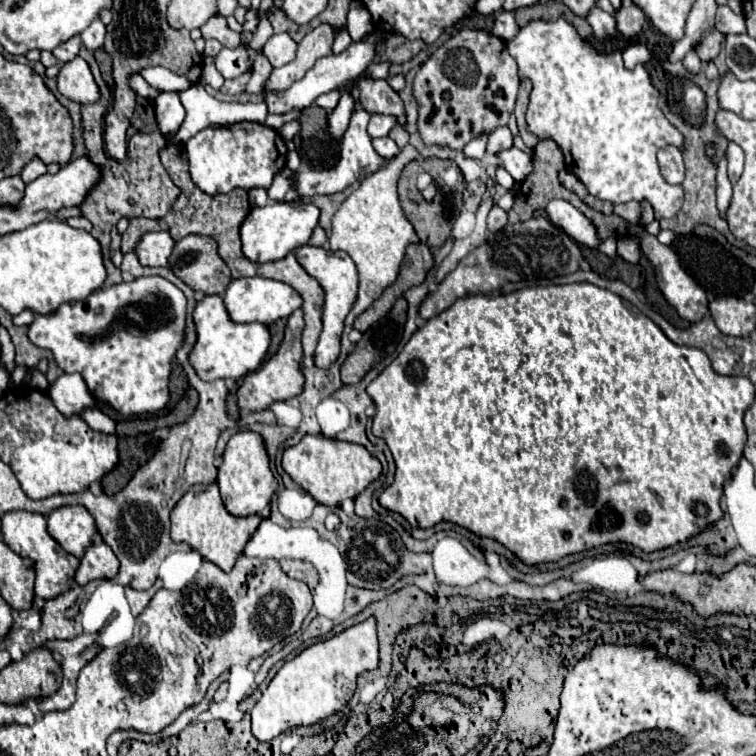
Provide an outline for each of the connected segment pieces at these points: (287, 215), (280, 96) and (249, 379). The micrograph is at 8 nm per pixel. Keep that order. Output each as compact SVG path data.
M300 200L270 202L266 206L252 208L240 226L244 256L260 264L284 258L290 250L296 250L298 246L304 246L310 240L312 230L318 226L318 216L320 216L320 210L314 204L304 204Z
M372 32L368 36L366 42L354 42L348 50L344 50L342 54L330 54L330 56L324 56L324 58L318 58L316 64L304 74L302 80L294 82L288 90L268 90L264 92L264 102L268 106L268 112L270 114L286 114L290 110L304 110L308 106L314 104L314 100L330 90L336 90L344 84L348 84L350 80L356 80L370 64L370 60L374 58L374 44L378 42L378 32Z
M294 310L288 316L284 340L282 340L278 352L270 360L266 360L258 370L254 370L254 372L250 372L250 374L246 374L242 378L242 384L240 384L238 392L236 392L240 410L246 410L246 412L264 410L264 408L268 408L276 400L288 400L288 398L298 396L302 392L302 386L304 386L304 376L300 372L300 358L302 358L300 336L302 336L302 328L304 328L302 310Z

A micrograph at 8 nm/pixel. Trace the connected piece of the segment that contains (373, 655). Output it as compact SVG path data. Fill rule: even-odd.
M368 618L360 624L354 624L346 630L342 630L340 634L336 634L324 642L316 642L316 644L304 648L296 658L288 660L276 672L276 676L272 678L272 682L268 684L268 688L262 692L260 700L252 708L252 734L258 740L266 742L284 730L314 724L318 720L332 716L352 698L352 694L356 690L356 676L366 670L374 670L376 666L378 666L378 634L376 634L376 620L374 618Z

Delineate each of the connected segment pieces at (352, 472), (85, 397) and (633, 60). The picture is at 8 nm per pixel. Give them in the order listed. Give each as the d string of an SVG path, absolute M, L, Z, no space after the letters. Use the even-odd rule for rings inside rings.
M306 434L296 446L286 448L282 454L282 468L296 484L312 494L316 502L326 506L338 506L346 498L356 498L382 472L378 458L374 458L364 446L336 438L324 438L322 434Z
M62 374L48 388L48 396L64 416L76 416L82 408L94 406L94 398L80 374Z
M630 44L624 52L622 52L622 58L624 58L624 64L626 68L634 68L636 64L644 64L650 60L650 52L644 44Z

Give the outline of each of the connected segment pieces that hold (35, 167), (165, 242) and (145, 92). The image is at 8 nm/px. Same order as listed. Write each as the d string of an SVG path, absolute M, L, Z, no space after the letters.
M32 158L32 162L28 162L28 166L24 166L20 178L22 178L24 184L28 184L28 182L36 180L42 174L46 174L46 164L40 162L40 158Z
M146 232L134 252L144 266L168 266L172 248L174 240L168 232Z
M136 72L130 74L130 86L132 86L132 90L136 94L140 94L144 98L156 98L158 96L158 90L156 88L150 88L150 84L140 74L136 74Z

